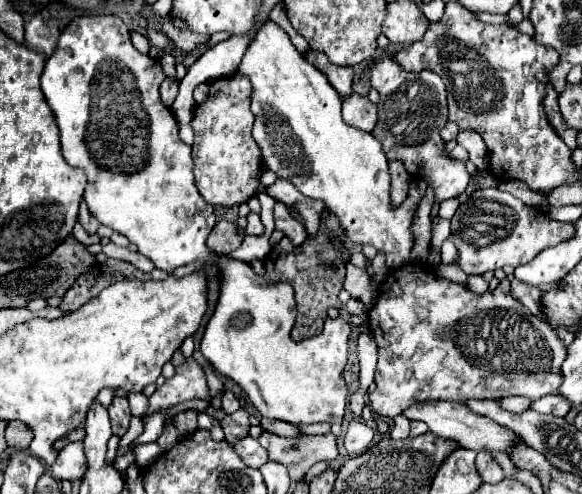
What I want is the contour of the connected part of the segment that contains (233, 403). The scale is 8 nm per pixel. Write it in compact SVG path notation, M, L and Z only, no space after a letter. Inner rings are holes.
M226 390L226 392L224 392L224 396L222 396L222 410L224 410L226 414L234 414L236 410L240 410L240 402L238 402L238 398L234 396L232 390Z

